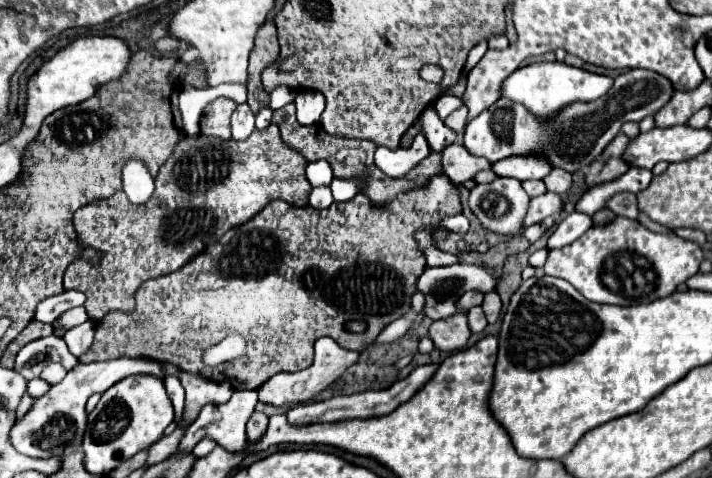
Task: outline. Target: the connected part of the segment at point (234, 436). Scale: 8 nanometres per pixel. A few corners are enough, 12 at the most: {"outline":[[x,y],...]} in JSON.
{"outline":[[236,390],[225,405],[205,405],[181,439],[191,451],[211,437],[227,451],[247,447],[257,391]]}

